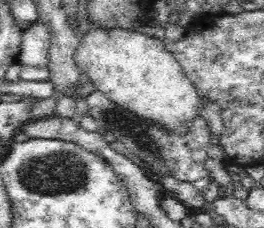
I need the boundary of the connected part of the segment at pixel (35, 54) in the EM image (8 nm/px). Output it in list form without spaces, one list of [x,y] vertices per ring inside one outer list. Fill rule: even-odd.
[[[42,18],[23,26],[20,54],[16,61],[22,66],[47,67],[48,53],[51,47],[51,32]]]

